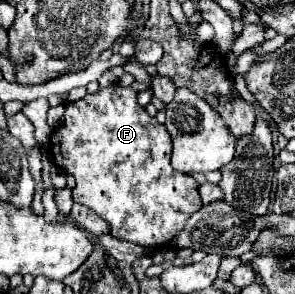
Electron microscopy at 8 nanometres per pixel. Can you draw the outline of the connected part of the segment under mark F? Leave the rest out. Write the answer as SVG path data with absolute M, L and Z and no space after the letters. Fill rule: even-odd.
M112 84L82 100L68 102L60 128L52 132L50 156L54 164L76 178L72 200L94 210L110 224L110 234L140 246L166 246L184 228L188 218L202 208L198 184L190 174L178 172L170 164L172 140L168 130L156 122L136 100L136 92L128 86Z

